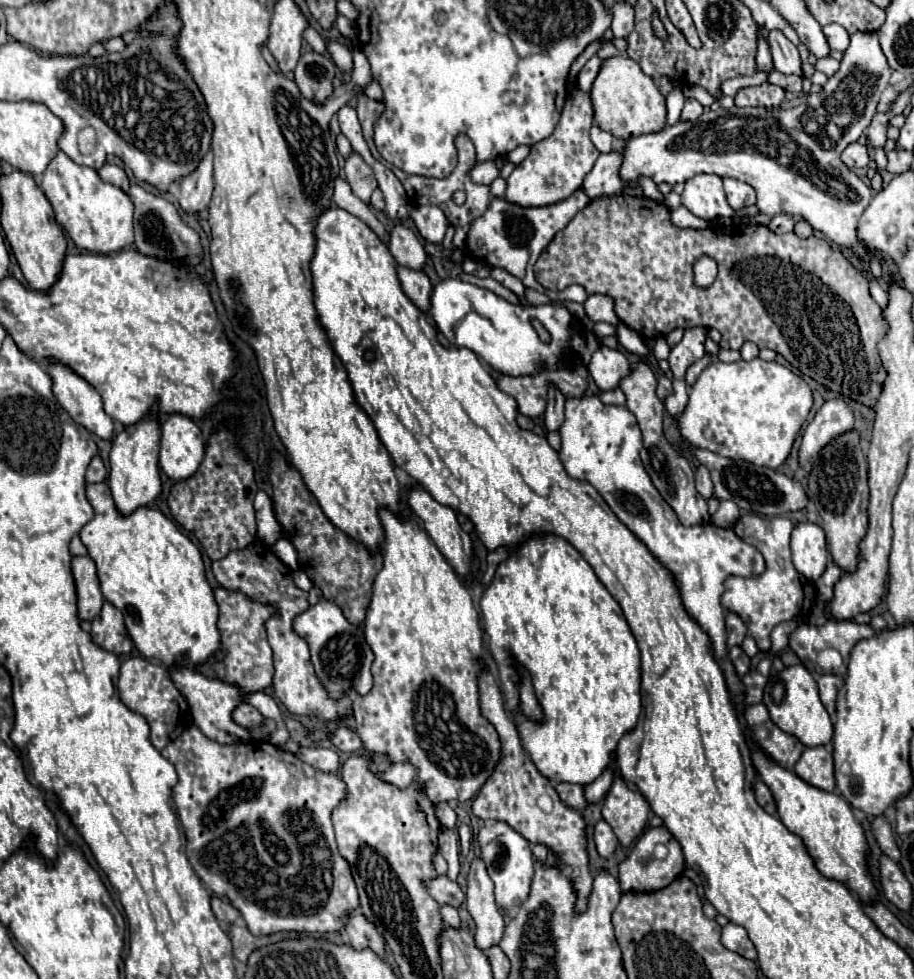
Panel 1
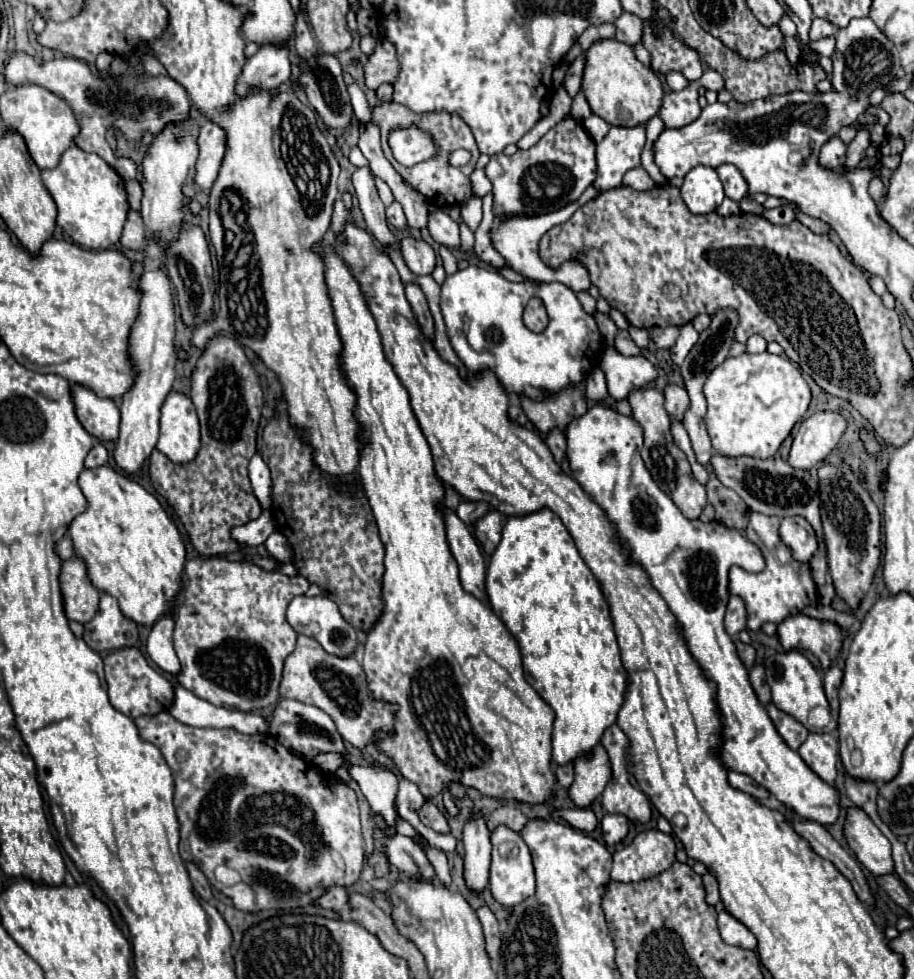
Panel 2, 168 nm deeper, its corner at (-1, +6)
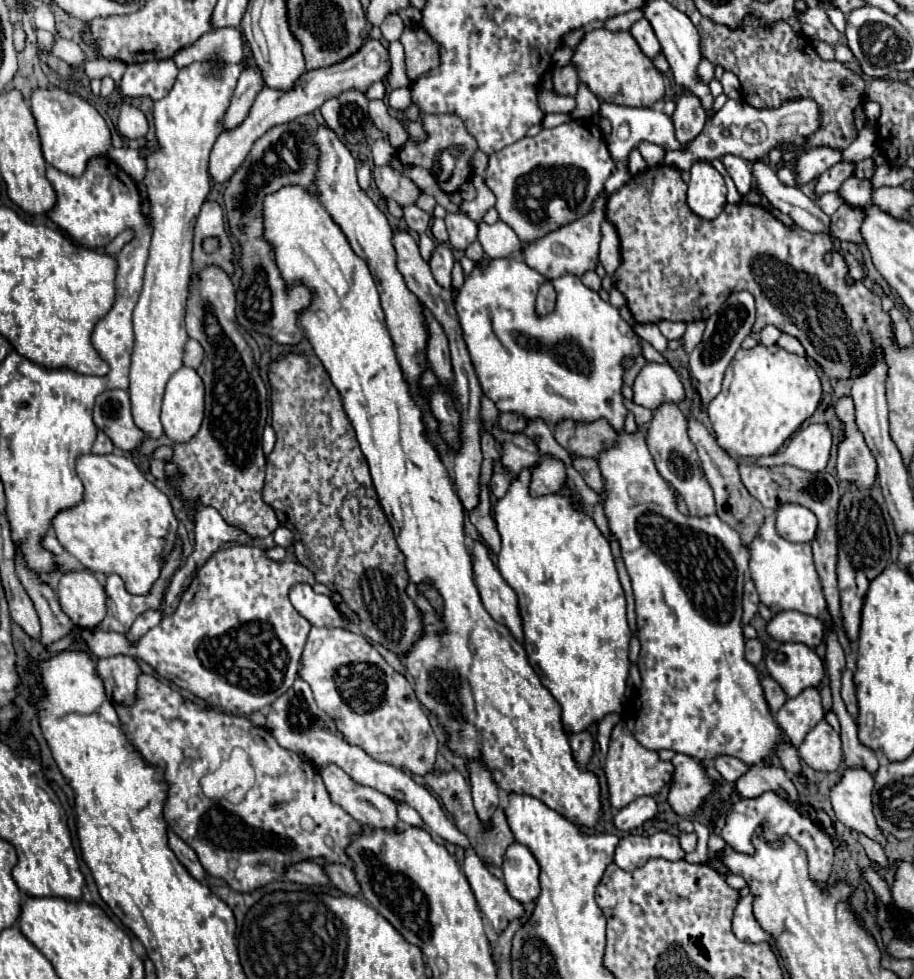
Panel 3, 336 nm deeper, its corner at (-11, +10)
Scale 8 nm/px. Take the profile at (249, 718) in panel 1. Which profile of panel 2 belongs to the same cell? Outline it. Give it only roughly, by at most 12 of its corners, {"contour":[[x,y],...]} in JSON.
{"contour":[[196,557],[176,613],[184,689],[276,703],[310,583]]}

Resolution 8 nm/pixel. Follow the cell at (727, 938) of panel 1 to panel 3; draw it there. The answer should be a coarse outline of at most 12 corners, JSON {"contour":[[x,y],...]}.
{"contour":[[752,895],[738,901],[732,931],[740,941],[770,941],[752,915]]}

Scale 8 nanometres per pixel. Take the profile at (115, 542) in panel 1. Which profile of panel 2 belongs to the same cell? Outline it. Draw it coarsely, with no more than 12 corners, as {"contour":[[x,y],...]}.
{"contour":[[82,469],[68,527],[90,583],[152,627],[186,549],[152,493]]}

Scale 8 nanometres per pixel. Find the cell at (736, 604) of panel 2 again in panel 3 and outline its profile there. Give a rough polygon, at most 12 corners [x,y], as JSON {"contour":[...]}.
{"contour":[[748,577],[744,583],[744,625],[758,613],[756,587]]}

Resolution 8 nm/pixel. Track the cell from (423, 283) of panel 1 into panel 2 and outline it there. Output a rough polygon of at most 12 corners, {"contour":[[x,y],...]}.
{"contour":[[406,283],[406,299],[422,335],[434,339],[434,321],[422,289]]}

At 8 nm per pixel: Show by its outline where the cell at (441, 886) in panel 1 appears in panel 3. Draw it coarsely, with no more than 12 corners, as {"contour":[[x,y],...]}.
{"contour":[[338,765],[320,771],[334,803],[372,829],[400,829],[398,805]]}

